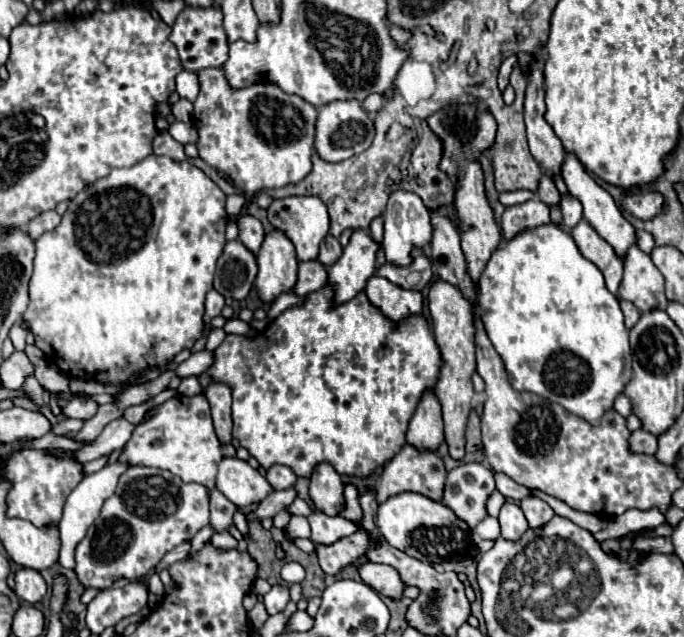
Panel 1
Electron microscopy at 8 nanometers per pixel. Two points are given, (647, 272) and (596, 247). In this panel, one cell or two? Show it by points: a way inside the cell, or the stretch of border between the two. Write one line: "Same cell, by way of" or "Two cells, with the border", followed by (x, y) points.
Two cells, with the border (616, 294), (619, 290), (621, 281), (623, 280), (623, 260)

